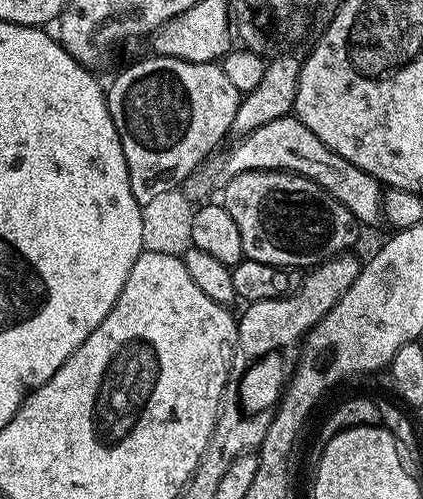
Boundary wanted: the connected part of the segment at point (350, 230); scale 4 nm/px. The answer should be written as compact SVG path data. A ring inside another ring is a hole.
M243 169L235 174L239 175L233 176L223 191L221 206L229 213L229 217L233 217L233 221L237 221L246 258L274 267L310 269L354 245L361 230L359 220L349 213L349 209L345 209L345 205L341 205L341 201L321 189L321 185L307 178L306 174L266 169Z

